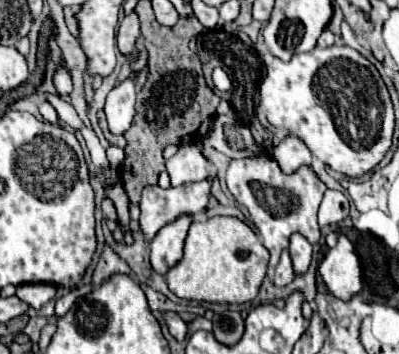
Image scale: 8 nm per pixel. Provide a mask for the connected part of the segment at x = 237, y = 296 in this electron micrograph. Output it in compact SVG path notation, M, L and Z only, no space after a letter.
M213 216L213 218L207 218L205 222L195 220L191 224L189 234L185 238L183 258L177 266L173 266L167 272L167 284L173 294L177 294L179 298L185 298L185 300L243 304L243 302L251 302L257 296L259 286L267 272L267 264L269 264L269 250L259 242L257 234L245 222L241 222L235 216Z

